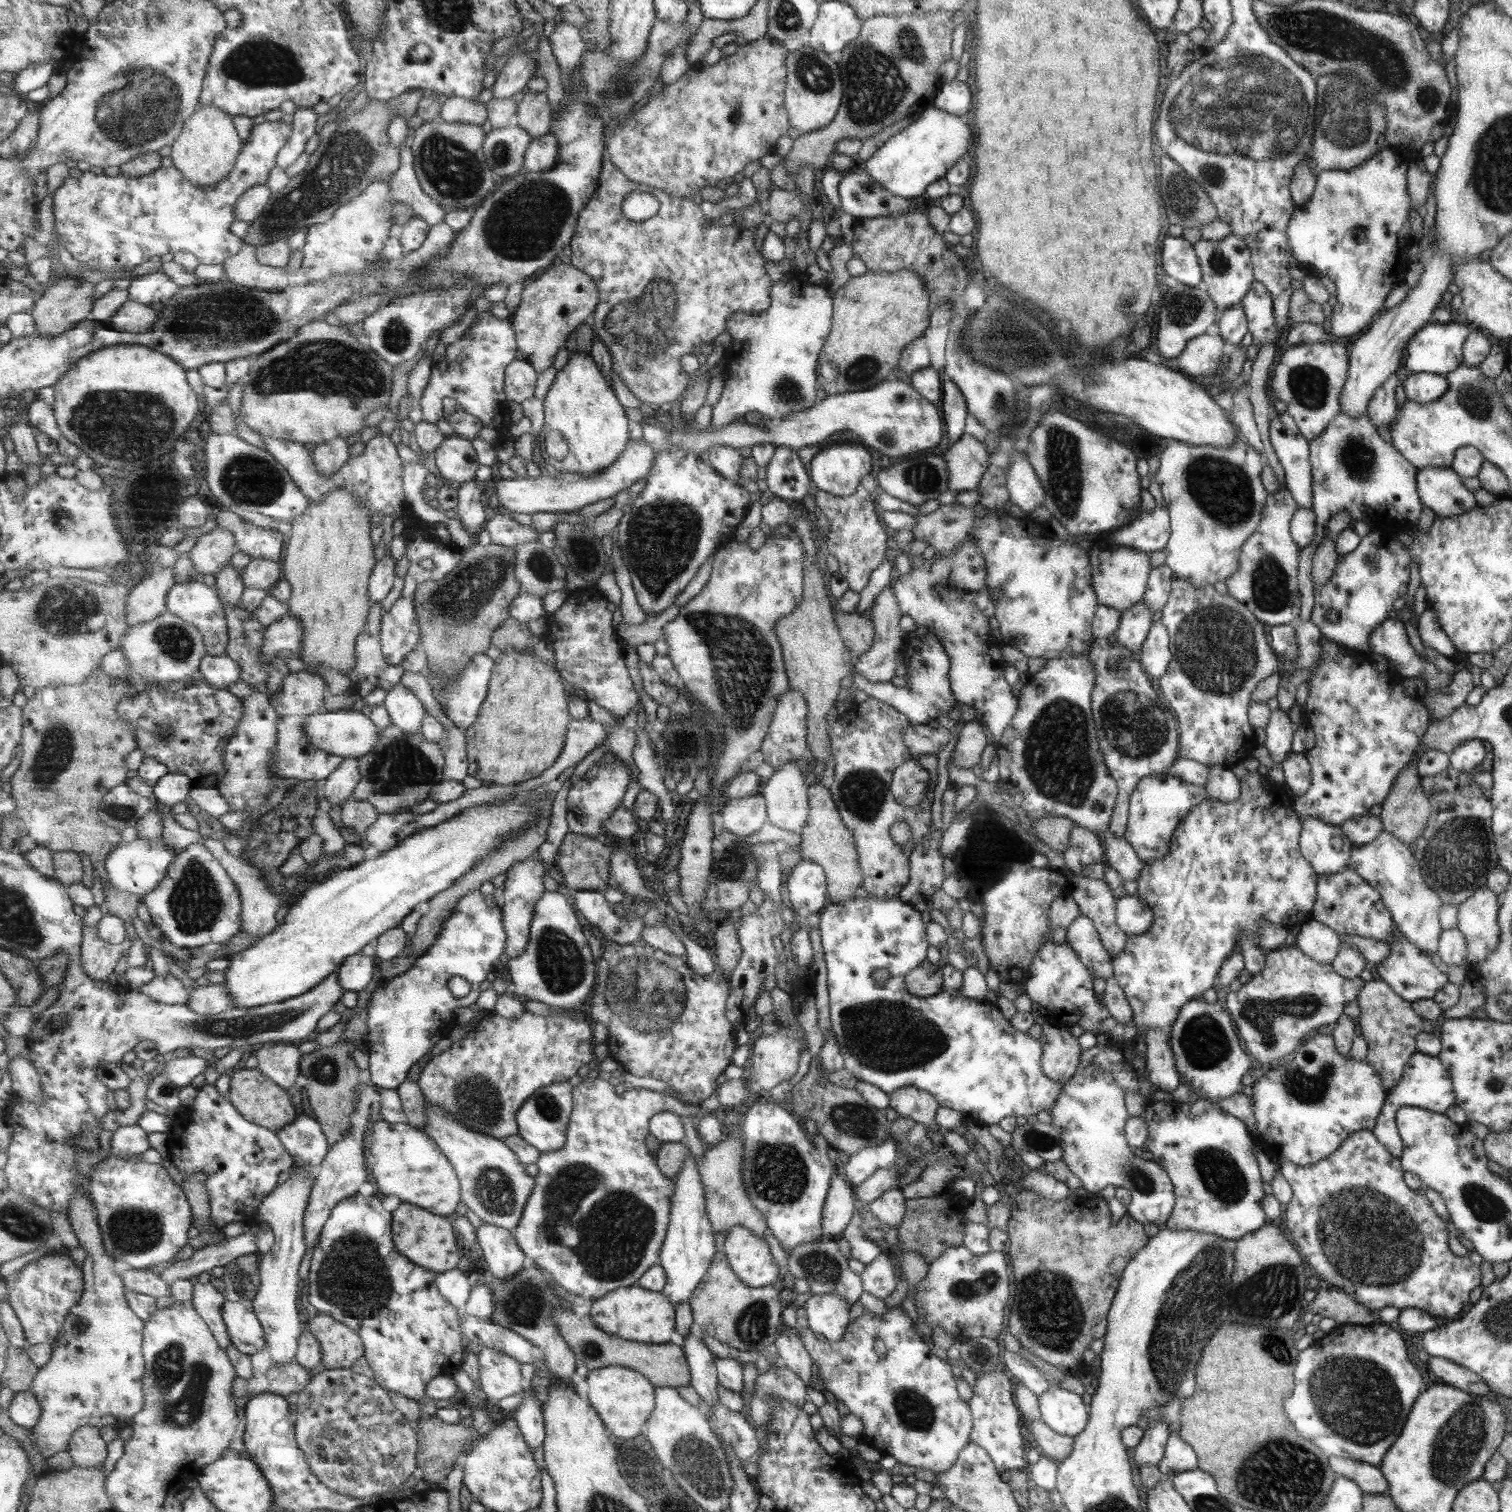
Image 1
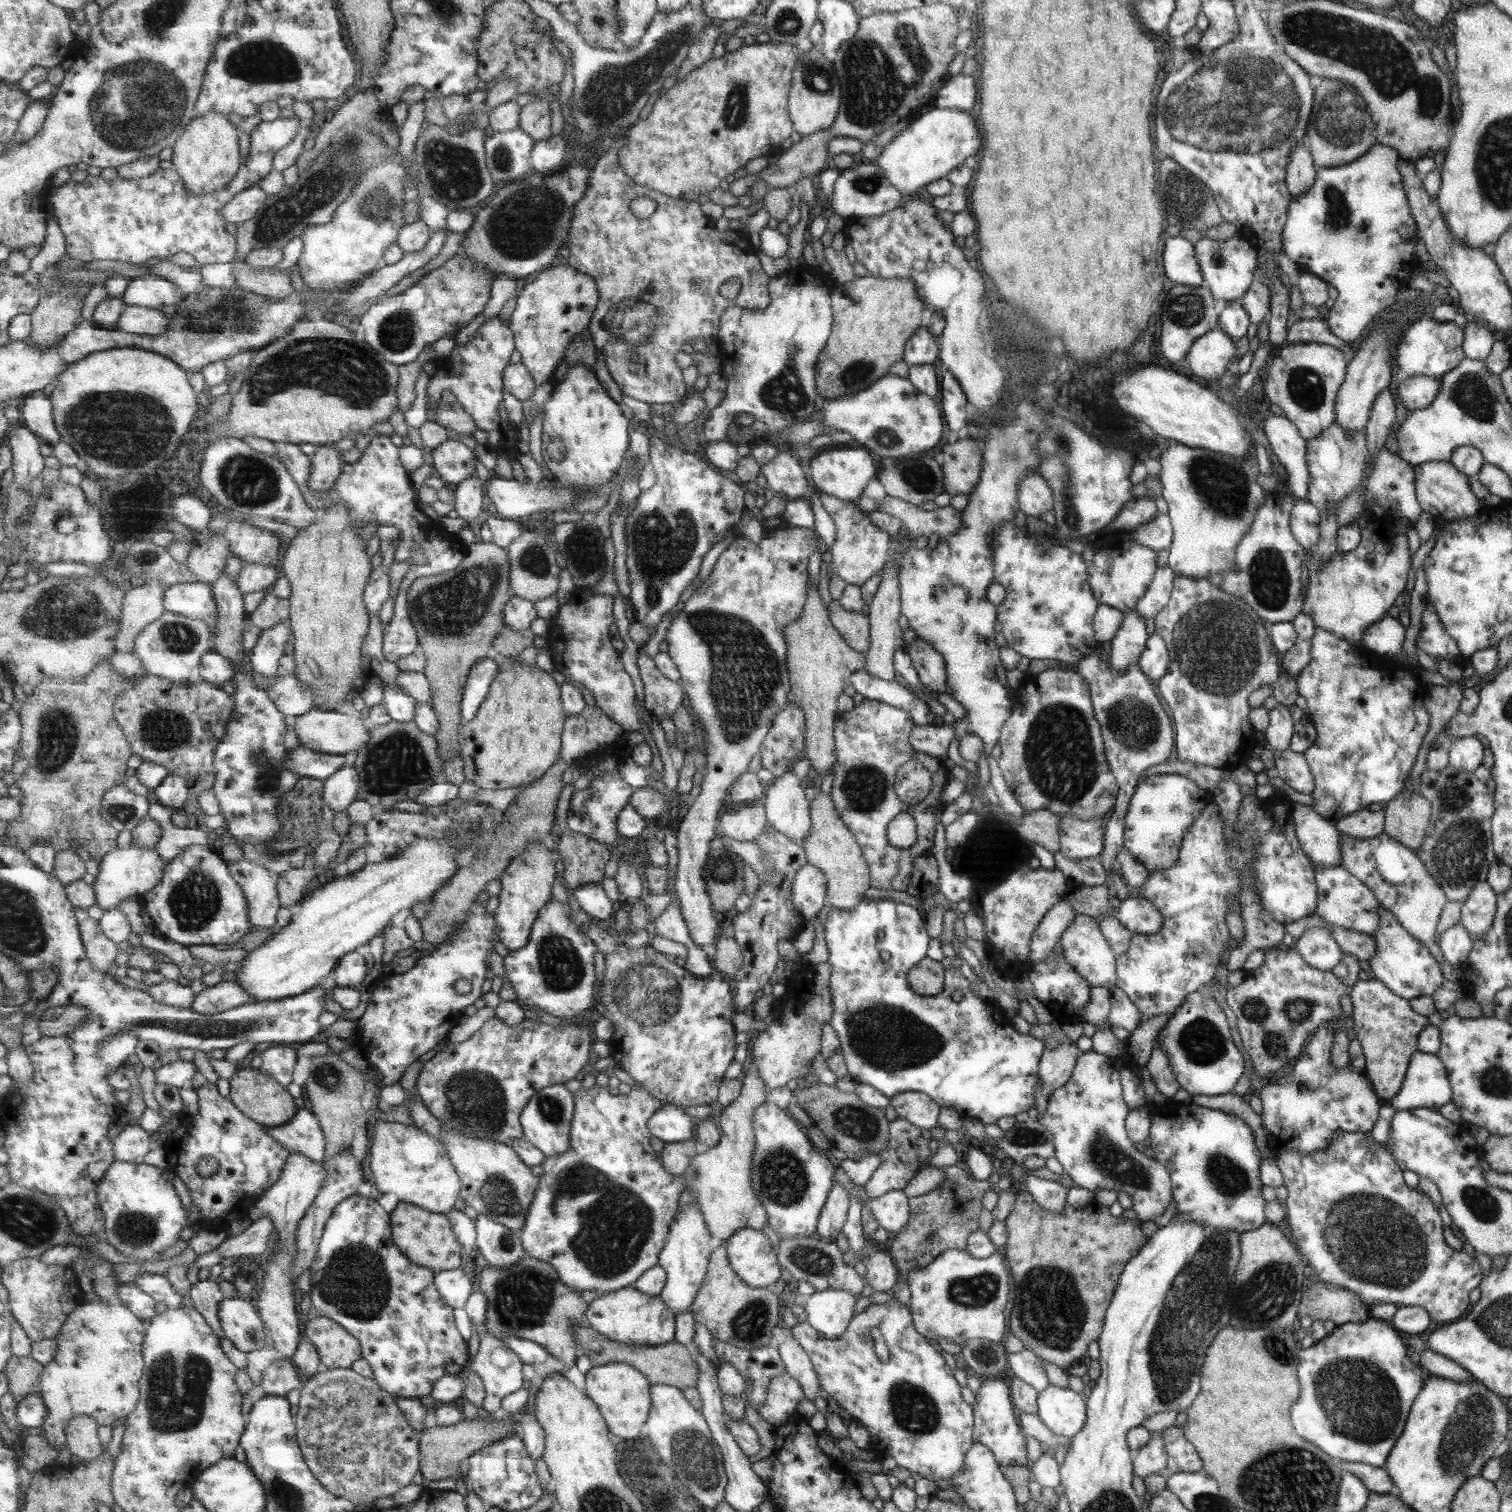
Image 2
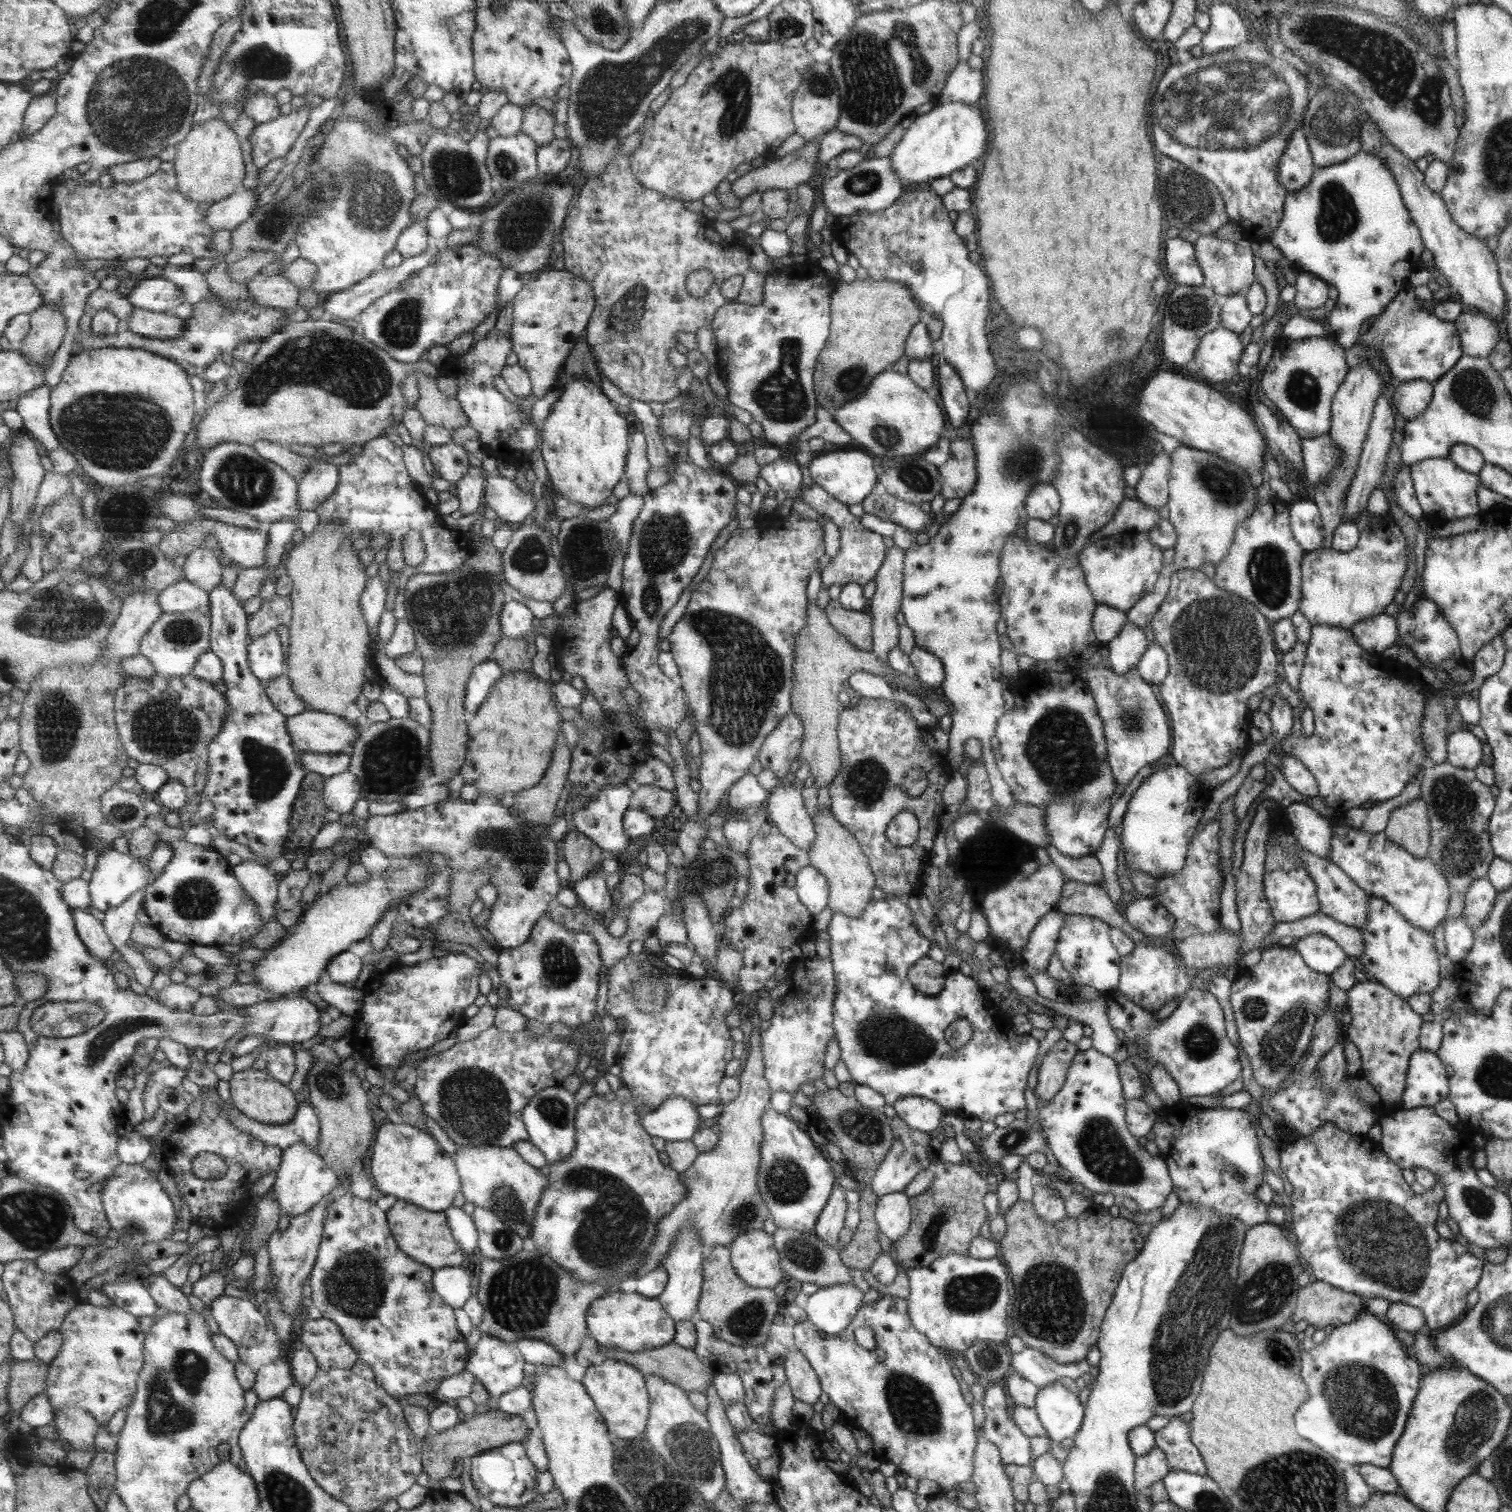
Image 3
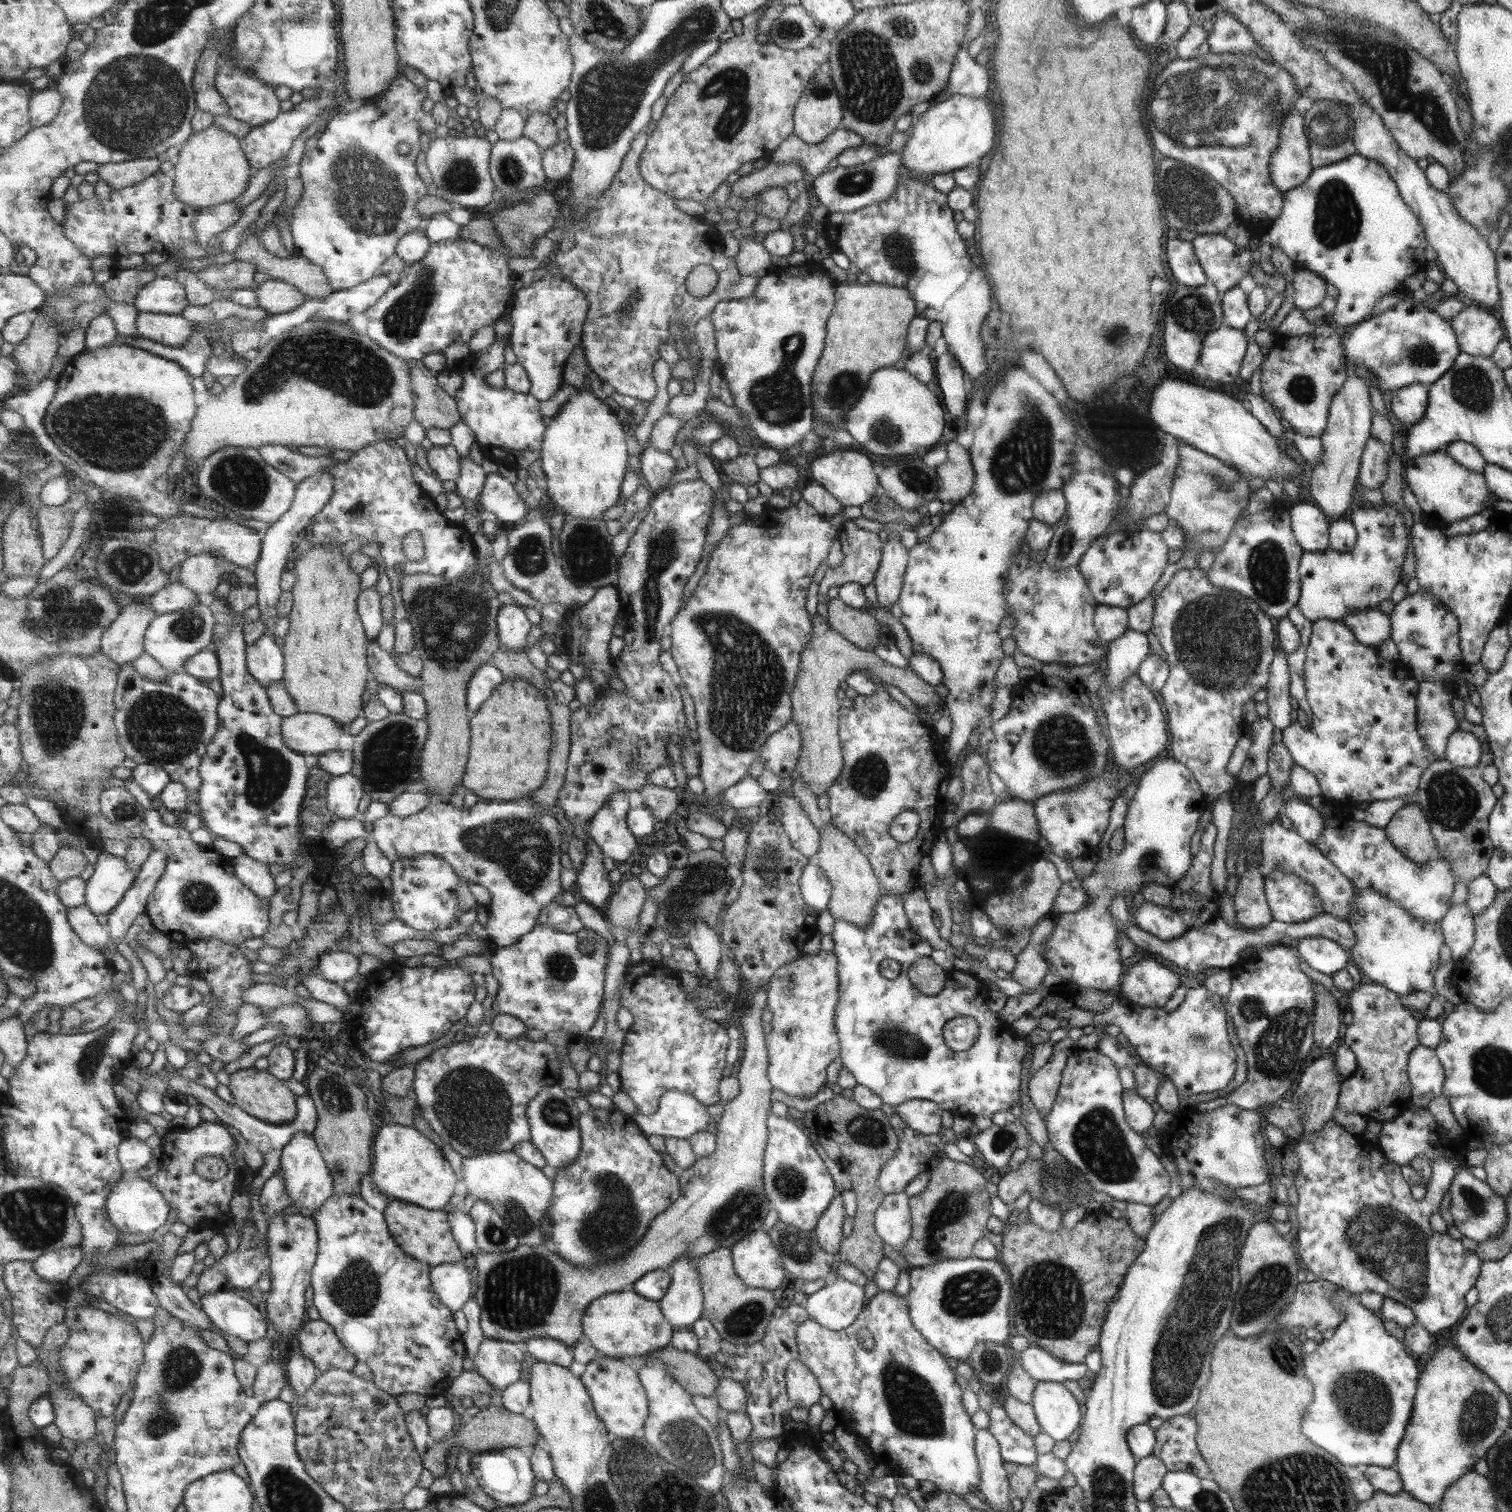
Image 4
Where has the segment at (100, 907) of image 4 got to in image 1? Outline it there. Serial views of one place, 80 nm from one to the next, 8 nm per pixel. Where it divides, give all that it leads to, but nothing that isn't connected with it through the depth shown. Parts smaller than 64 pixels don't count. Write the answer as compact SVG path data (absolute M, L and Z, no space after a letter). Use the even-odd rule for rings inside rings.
M163 836L159 840L136 838L131 842L122 842L107 857L108 882L114 890L117 890L117 893L125 892L142 898L153 893L159 884L163 882L176 858L177 854L174 852L174 848L170 848L166 844Z

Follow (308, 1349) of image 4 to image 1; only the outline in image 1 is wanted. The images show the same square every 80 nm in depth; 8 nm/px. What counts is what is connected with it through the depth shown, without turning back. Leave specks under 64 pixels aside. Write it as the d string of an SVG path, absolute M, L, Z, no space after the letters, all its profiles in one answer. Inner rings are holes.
M317 1314L309 1319L308 1329L322 1345L323 1369L351 1369L356 1360L366 1356L359 1333L331 1315Z

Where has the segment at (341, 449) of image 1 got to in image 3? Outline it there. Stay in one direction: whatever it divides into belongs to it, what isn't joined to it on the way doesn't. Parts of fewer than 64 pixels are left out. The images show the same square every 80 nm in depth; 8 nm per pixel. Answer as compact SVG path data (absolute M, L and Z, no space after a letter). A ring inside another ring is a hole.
M323 456L299 481L299 509L316 512L337 491L341 476L341 468Z

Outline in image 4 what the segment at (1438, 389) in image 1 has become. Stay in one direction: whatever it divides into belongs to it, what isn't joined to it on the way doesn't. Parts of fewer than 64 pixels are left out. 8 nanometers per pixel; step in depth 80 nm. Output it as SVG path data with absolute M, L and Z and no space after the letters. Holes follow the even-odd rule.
M1413 383L1392 392L1389 410L1401 426L1406 428L1422 420L1426 413L1426 406L1427 385Z

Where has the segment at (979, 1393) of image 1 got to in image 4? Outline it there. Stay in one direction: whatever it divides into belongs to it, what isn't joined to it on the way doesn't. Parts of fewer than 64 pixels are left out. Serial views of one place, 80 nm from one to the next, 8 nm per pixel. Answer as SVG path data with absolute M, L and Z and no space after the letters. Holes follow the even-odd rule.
M993 1387L988 1388L991 1395L991 1409L989 1409L989 1434L997 1441L1000 1458L1005 1463L1018 1464L1021 1466L1033 1466L1035 1462L1035 1446L1033 1446L1033 1438L1029 1436L1023 1429L1020 1429L1007 1417L1003 1412L999 1400L997 1400L997 1392Z

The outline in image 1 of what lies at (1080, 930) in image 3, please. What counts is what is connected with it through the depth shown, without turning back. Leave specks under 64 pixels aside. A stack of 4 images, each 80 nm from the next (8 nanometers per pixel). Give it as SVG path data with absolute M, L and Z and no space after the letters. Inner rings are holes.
M1079 916L1066 929L1067 947L1079 957L1079 963L1091 973L1091 977L1101 977L1103 981L1113 976L1113 958L1103 948L1094 924L1089 918Z

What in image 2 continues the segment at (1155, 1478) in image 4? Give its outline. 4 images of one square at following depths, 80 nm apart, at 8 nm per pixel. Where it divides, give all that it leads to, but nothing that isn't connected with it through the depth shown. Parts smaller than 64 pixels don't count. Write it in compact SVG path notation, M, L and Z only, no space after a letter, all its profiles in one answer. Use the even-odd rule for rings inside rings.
M1151 1433L1145 1447L1136 1452L1134 1473L1143 1480L1148 1474L1161 1474L1166 1468L1166 1448L1159 1437L1159 1433Z

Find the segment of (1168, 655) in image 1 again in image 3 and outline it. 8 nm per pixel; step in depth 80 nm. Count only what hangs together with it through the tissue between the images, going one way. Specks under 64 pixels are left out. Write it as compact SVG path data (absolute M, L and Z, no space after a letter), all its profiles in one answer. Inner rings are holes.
M1155 641L1149 643L1135 669L1147 684L1158 687L1169 674L1169 660L1166 651Z

